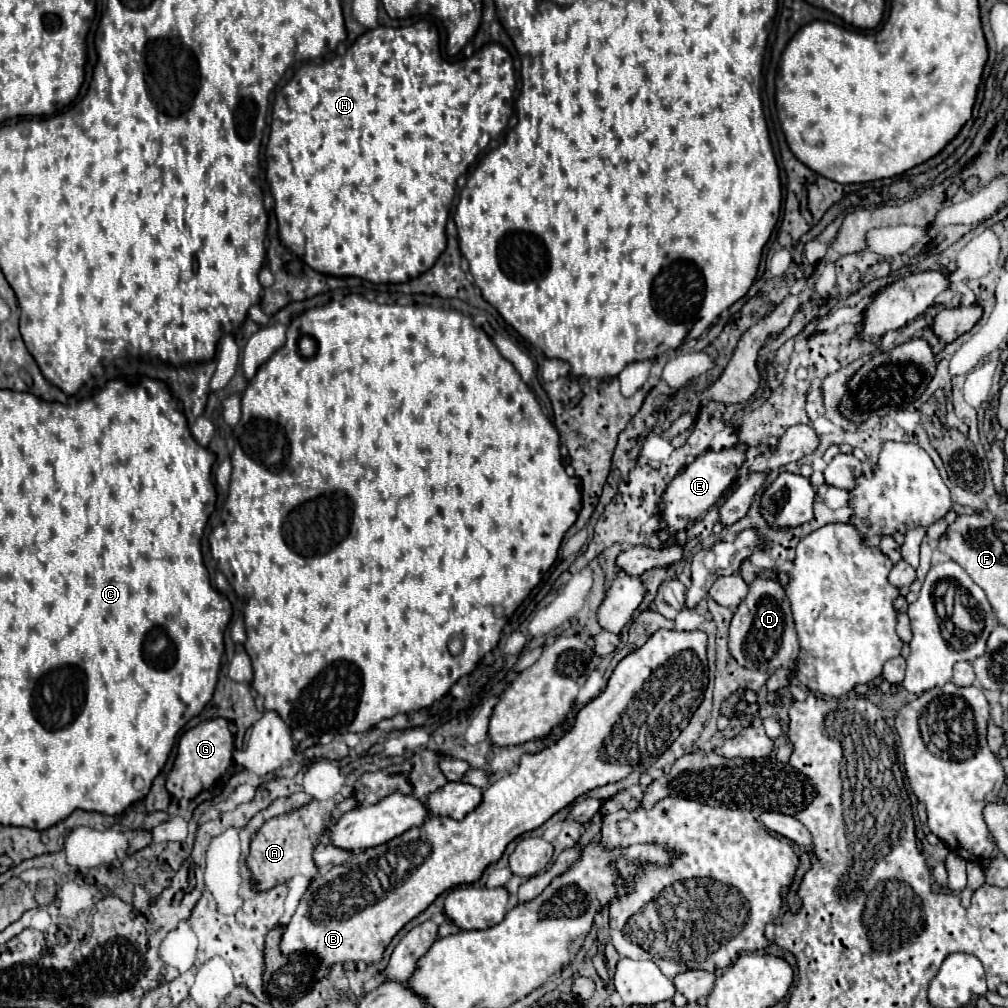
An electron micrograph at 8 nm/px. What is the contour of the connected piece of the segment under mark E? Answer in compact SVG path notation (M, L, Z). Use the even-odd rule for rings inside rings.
M730 447L718 453L708 451L696 457L694 463L690 463L680 475L676 475L662 495L664 507L660 511L660 519L664 521L664 529L668 531L668 535L676 535L678 531L684 531L688 523L700 519L722 497L722 493L736 481L742 463L744 463L744 451Z

